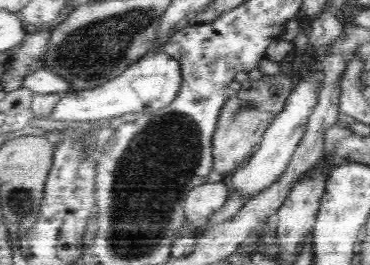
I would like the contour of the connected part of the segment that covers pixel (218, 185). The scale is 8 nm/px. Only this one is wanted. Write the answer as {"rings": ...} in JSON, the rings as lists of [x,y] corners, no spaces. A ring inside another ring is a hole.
{"rings":[[[207,181],[194,187],[185,198],[186,221],[202,232],[210,224],[215,211],[221,209],[228,193],[227,185],[221,181]]]}

